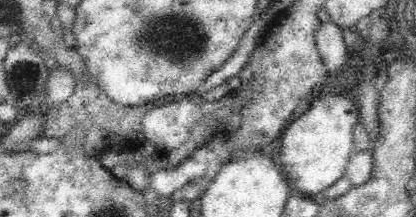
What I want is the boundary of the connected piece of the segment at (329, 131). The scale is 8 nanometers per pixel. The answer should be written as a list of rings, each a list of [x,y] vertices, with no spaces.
[[[333,93],[333,97],[321,97],[321,101],[317,101],[317,105],[309,109],[309,113],[301,113],[301,117],[293,125],[282,131],[279,161],[291,183],[301,191],[300,196],[325,192],[344,176],[349,156],[354,151],[352,140],[354,125],[357,125],[357,105],[353,105],[349,97],[337,97],[337,93]]]

